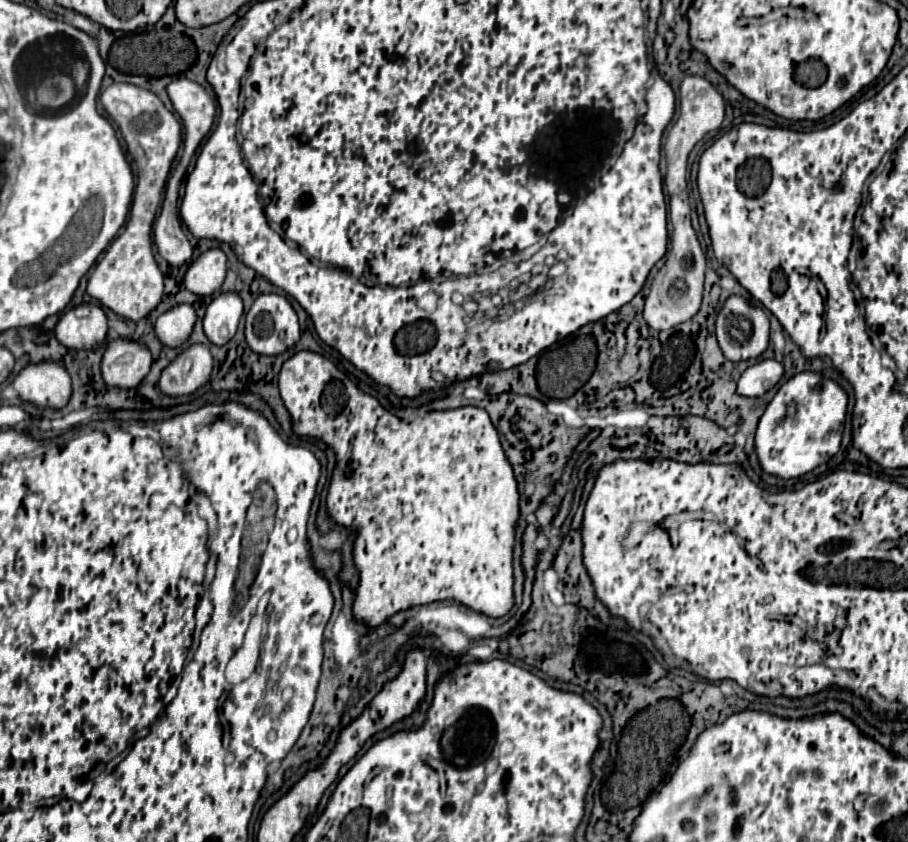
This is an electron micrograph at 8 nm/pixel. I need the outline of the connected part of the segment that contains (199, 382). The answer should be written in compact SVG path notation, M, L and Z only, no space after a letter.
M193 344L163 370L159 388L167 396L189 396L209 382L211 370L213 358L209 348Z

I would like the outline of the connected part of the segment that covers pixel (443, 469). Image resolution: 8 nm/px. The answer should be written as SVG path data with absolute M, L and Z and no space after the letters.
M299 352L283 364L281 374L279 374L279 392L281 392L285 408L289 410L293 432L297 436L319 438L335 452L337 464L335 464L335 470L331 476L329 492L325 498L325 508L327 508L329 518L337 526L343 526L343 528L353 530L357 534L355 542L353 542L353 566L359 576L359 584L355 588L355 600L353 600L353 620L355 622L365 624L367 628L379 628L397 612L403 612L403 610L409 610L409 608L421 606L421 604L443 602L443 600L455 600L475 612L489 616L489 618L501 618L511 612L513 602L515 602L515 596L513 596L513 582L515 582L515 578L513 578L513 544L515 544L517 520L521 514L519 490L517 490L517 480L515 480L513 468L501 448L499 434L497 434L495 426L491 424L489 414L483 408L463 406L463 408L455 408L455 410L429 412L427 416L423 416L423 420L415 420L411 424L399 426L399 420L393 418L391 414L387 414L387 410L383 410L373 396L363 394L343 372L339 372L339 368L331 360L327 360L315 352Z

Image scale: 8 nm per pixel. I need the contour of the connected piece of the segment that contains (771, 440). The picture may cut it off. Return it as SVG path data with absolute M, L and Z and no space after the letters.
M817 372L795 374L779 388L757 426L755 452L763 472L789 480L825 464L839 452L845 414L847 394L839 384Z

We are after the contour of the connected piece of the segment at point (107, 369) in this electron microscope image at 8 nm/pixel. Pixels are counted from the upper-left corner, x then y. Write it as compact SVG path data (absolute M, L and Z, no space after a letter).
M113 340L103 356L101 372L107 386L131 390L137 388L151 368L151 352L145 346L125 340Z

